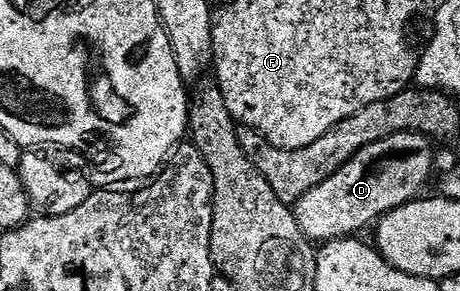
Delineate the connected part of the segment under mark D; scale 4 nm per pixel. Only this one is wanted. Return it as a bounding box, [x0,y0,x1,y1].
[295,134,434,244]

